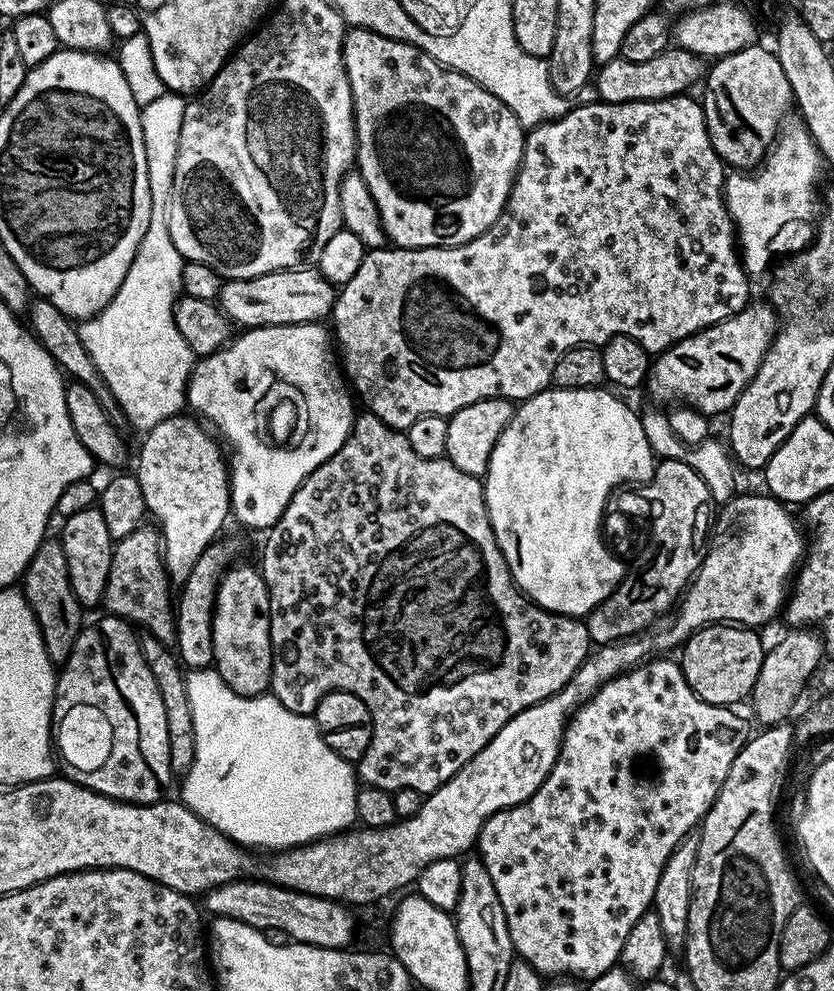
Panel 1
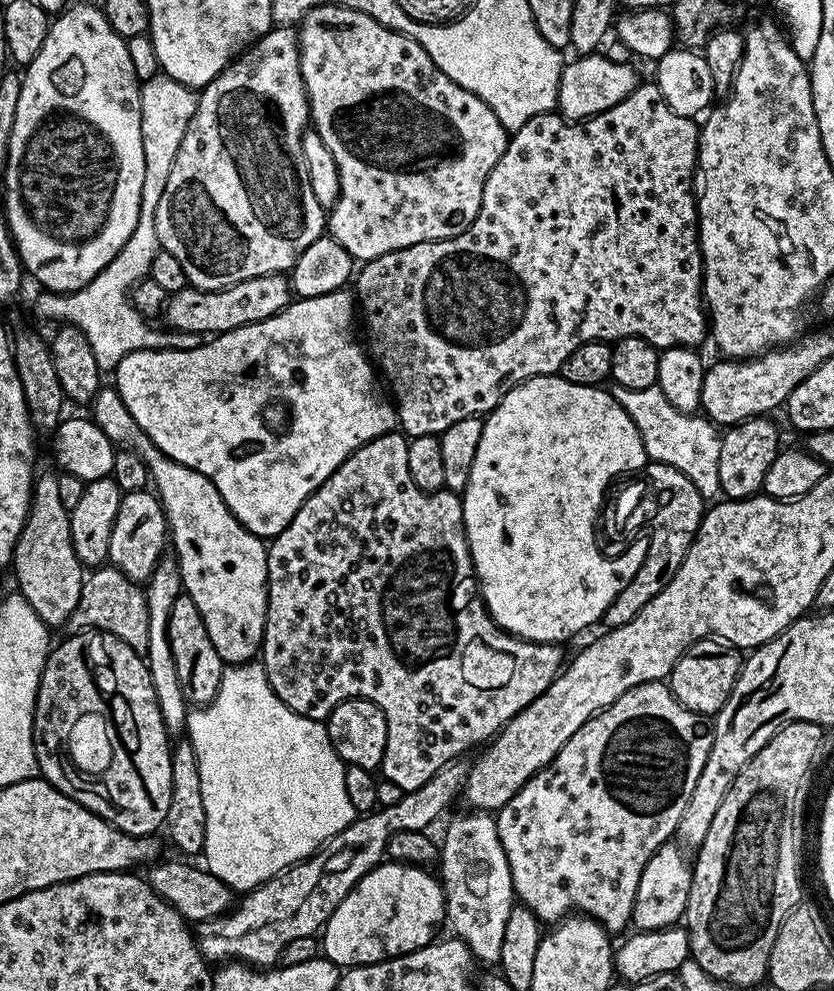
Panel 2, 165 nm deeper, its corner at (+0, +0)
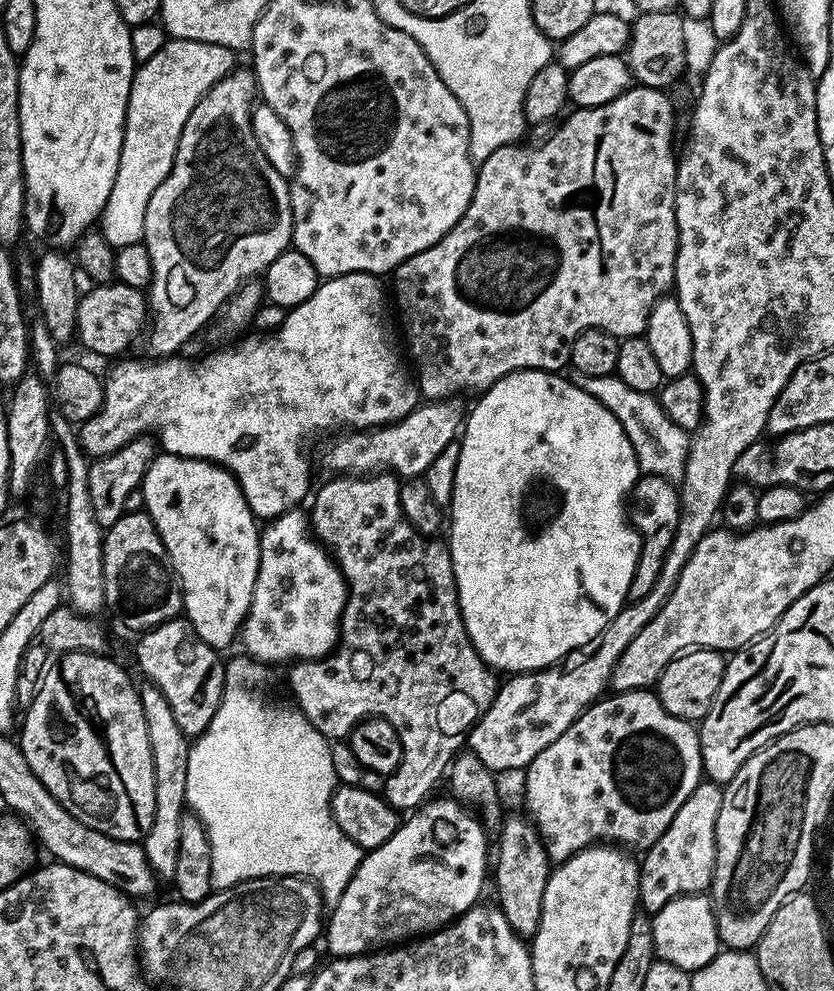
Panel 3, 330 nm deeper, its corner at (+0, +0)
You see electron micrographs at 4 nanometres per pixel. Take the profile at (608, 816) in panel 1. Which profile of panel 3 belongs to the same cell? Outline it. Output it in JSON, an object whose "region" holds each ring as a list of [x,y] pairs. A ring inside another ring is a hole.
{"region":[[[635,688],[605,695],[591,704],[538,758],[531,760],[523,773],[524,804],[549,861],[569,860],[575,852],[601,842],[646,850],[666,834],[666,826],[674,822],[682,802],[702,782],[703,770],[697,725],[666,711],[655,691]]]}

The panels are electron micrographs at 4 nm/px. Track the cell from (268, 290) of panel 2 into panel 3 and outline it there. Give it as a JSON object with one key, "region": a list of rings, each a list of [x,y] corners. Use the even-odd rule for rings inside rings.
{"region":[[[119,282],[96,284],[85,291],[80,298],[78,314],[76,315],[75,339],[80,340],[84,348],[97,352],[100,356],[119,357],[145,331],[150,320],[148,297],[134,286],[126,286]]]}

